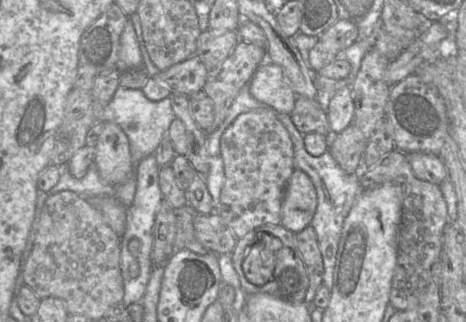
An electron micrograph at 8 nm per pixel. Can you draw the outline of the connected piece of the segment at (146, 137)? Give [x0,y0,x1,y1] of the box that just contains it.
[95,87,174,165]

